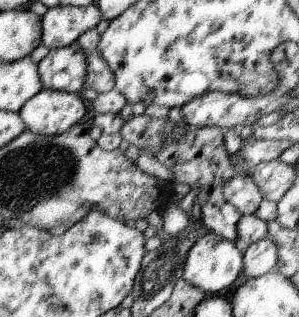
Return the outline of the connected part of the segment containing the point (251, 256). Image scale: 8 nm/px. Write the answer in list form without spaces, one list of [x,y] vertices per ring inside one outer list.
[[[269,238],[256,241],[242,248],[243,274],[247,279],[253,279],[275,271],[278,255],[277,245]]]

